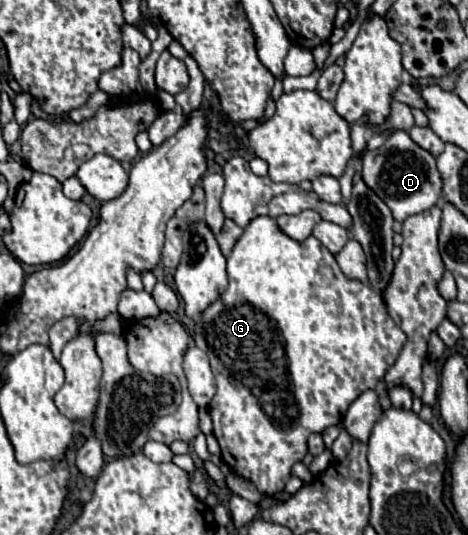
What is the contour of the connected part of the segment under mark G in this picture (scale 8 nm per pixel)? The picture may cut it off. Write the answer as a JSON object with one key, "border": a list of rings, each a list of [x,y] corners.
{"border":[[[258,216],[244,228],[244,234],[240,236],[232,254],[228,256],[228,280],[230,280],[228,288],[220,294],[220,298],[200,314],[200,318],[194,326],[192,338],[196,342],[196,346],[208,354],[210,366],[212,366],[212,372],[216,378],[218,390],[210,402],[210,416],[212,416],[212,424],[214,424],[214,436],[222,448],[222,460],[226,464],[230,464],[238,476],[242,476],[244,480],[250,480],[260,492],[274,494],[274,492],[284,490],[284,486],[290,478],[292,464],[300,462],[308,454],[308,448],[306,448],[308,436],[312,432],[322,432],[328,426],[336,426],[344,418],[348,406],[364,390],[374,388],[378,384],[378,380],[382,380],[386,376],[386,370],[390,370],[390,366],[394,366],[398,354],[402,352],[402,346],[406,344],[406,334],[390,318],[382,296],[378,292],[374,292],[368,284],[364,284],[360,280],[346,278],[342,274],[338,262],[330,254],[330,250],[326,250],[314,236],[306,238],[304,242],[296,242],[290,236],[286,236],[280,230],[280,226],[276,224],[276,220],[270,216]]]}

